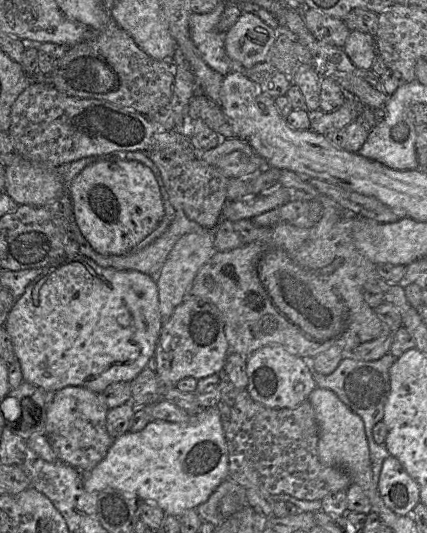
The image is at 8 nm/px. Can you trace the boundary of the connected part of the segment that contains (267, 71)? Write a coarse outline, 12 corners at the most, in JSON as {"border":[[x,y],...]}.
{"border":[[267,61],[243,71],[272,98],[286,95],[290,76]]}

